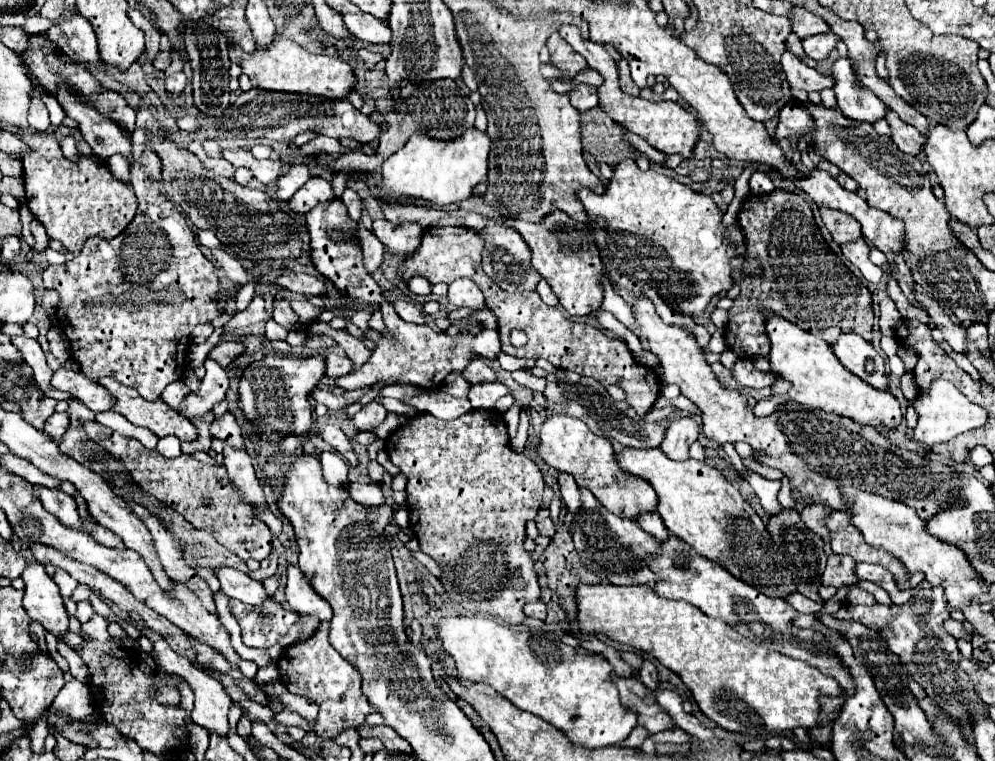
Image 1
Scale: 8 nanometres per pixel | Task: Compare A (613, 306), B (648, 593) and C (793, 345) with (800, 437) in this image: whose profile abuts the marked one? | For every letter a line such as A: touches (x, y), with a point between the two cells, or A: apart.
A: touches (639, 329)
B: apart
C: touches (831, 412)

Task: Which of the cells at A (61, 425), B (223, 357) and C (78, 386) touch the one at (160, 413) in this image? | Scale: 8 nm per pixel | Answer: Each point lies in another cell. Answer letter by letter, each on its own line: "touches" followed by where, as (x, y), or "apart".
A: apart
B: apart
C: touches (109, 392)

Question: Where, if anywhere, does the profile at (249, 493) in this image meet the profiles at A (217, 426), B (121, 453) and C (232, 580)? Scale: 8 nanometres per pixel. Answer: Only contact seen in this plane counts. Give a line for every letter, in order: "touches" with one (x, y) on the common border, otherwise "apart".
A: touches (234, 446)
B: touches (236, 486)
C: apart

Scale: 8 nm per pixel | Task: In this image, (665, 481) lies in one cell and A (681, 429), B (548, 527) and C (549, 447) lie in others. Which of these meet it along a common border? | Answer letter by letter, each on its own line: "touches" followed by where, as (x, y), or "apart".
A: touches (672, 458)
B: apart
C: touches (641, 478)

